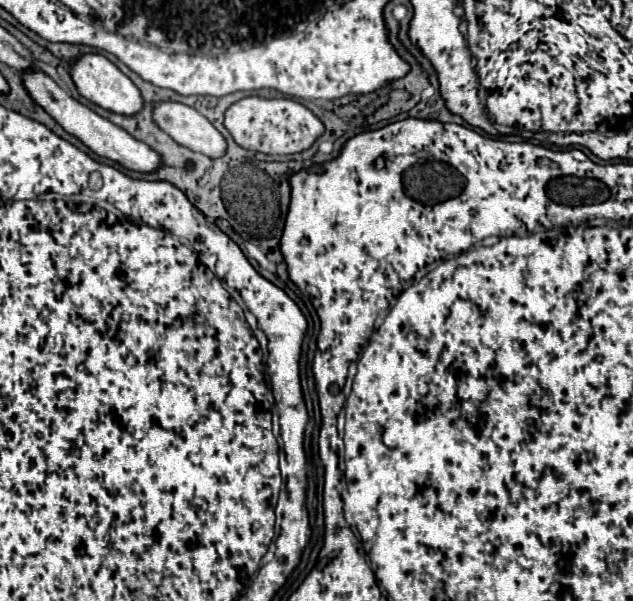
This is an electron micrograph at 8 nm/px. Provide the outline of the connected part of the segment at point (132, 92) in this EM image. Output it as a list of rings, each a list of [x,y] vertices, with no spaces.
[[[82,54],[68,64],[68,70],[70,70],[70,76],[76,84],[78,94],[82,94],[86,100],[98,104],[100,108],[110,110],[110,112],[118,112],[118,114],[126,114],[126,116],[132,116],[142,108],[140,90],[106,56],[102,56],[102,54]]]

